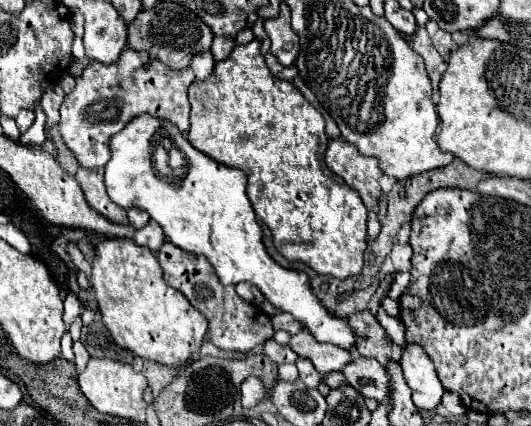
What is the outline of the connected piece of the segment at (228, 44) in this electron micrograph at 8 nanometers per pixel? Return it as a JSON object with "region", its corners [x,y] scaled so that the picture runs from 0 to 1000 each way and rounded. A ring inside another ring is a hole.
{"region":[[[403,87],[403,101],[399,101],[399,124],[403,124],[407,143],[426,138],[426,134],[437,124],[441,106],[444,106],[444,96],[441,96],[437,87]]]}

